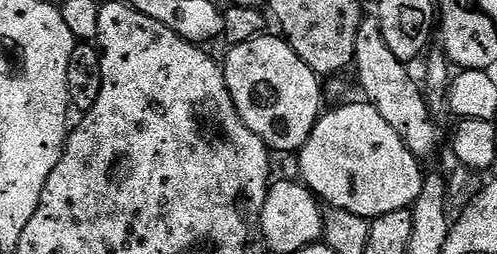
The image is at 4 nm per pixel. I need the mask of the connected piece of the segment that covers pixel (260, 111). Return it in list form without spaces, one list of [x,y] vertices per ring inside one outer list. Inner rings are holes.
[[[277,34],[256,36],[251,42],[232,45],[228,50],[223,59],[225,81],[239,118],[274,153],[296,153],[323,115],[322,81]]]

